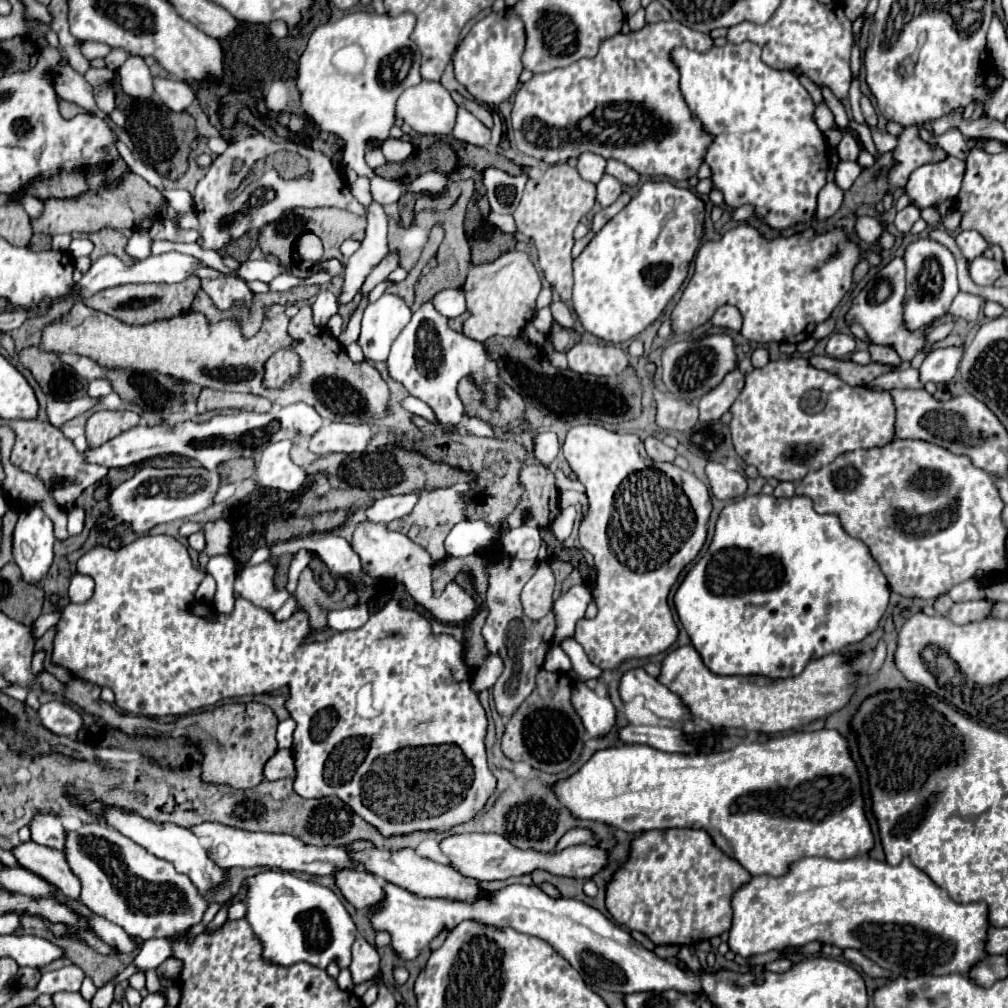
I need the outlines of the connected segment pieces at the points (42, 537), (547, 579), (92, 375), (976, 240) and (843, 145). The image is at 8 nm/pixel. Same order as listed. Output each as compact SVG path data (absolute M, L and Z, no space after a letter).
M29 506L19 512L13 530L13 556L21 568L23 580L39 584L53 564L53 522L39 506Z
M547 562L539 564L539 570L533 574L533 578L525 584L521 592L521 604L529 618L539 620L543 618L551 606L553 606L553 588L555 588L555 576Z
M61 354L61 360L69 366L73 366L77 370L79 376L87 378L87 380L95 380L95 378L103 378L103 368L95 362L89 360L87 356L77 356L77 354Z
M965 230L965 232L959 232L955 236L955 242L957 246L961 248L961 254L969 260L975 260L977 256L981 256L985 250L987 250L987 242L983 240L983 236L975 230Z
M843 132L843 138L841 138L839 146L837 146L837 154L841 156L841 160L857 160L859 150L861 150L859 140L853 134Z

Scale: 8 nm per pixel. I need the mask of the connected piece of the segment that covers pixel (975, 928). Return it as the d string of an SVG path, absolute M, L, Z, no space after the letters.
M855 856L841 862L831 858L801 858L789 866L787 874L779 878L753 876L733 894L731 908L733 922L729 930L729 948L733 954L741 956L755 956L787 946L803 946L817 940L821 944L839 946L841 950L855 948L881 968L891 970L893 976L905 978L967 972L973 964L987 956L987 904L953 902L943 888L933 884L933 880L909 860L903 860L899 866L891 866L869 856Z

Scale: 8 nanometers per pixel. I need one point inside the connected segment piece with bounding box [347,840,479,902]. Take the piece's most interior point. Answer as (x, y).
(422, 876)

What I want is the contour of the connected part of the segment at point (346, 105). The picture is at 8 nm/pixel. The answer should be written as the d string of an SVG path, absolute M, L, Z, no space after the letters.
M351 12L351 14L345 14L341 20L335 20L335 22L327 22L327 24L323 24L323 26L319 26L319 28L315 28L315 32L311 34L311 38L309 38L309 42L307 42L307 48L305 48L305 52L301 54L301 58L299 58L299 70L297 70L297 80L295 80L295 84L297 84L297 90L301 92L301 106L303 106L303 110L305 110L305 114L319 126L319 128L323 128L326 132L337 135L344 142L344 156L342 165L347 170L352 170L353 172L357 172L357 144L359 142L367 142L367 140L382 140L385 141L389 138L391 126L395 124L395 104L397 102L397 98L401 96L401 92L403 90L407 90L409 86L415 86L415 84L419 84L421 82L421 74L419 74L419 48L409 40L409 34L413 32L413 28L415 28L415 16L413 14L401 14L401 16L397 16L397 18L393 18L393 16L387 16L387 14L383 14L383 16L379 16L379 14L375 14L375 12Z

